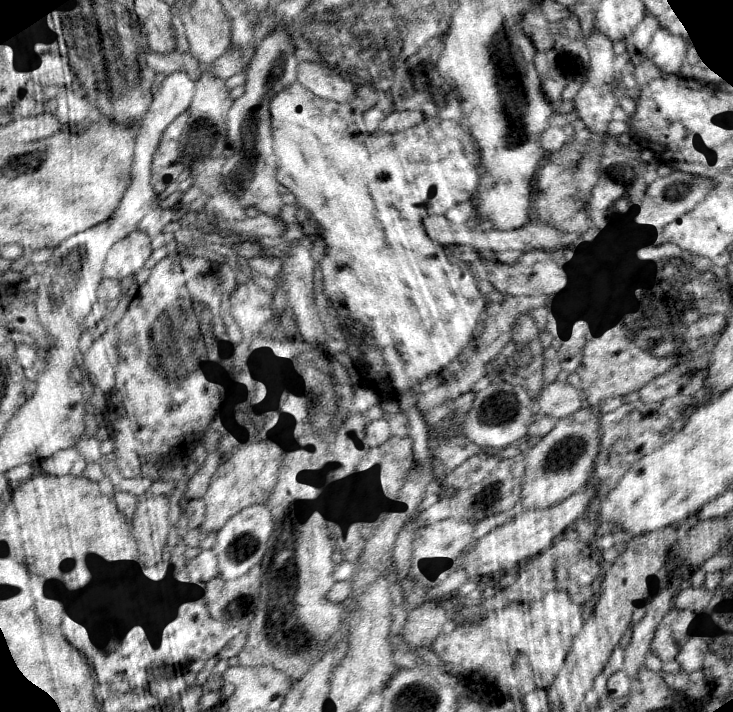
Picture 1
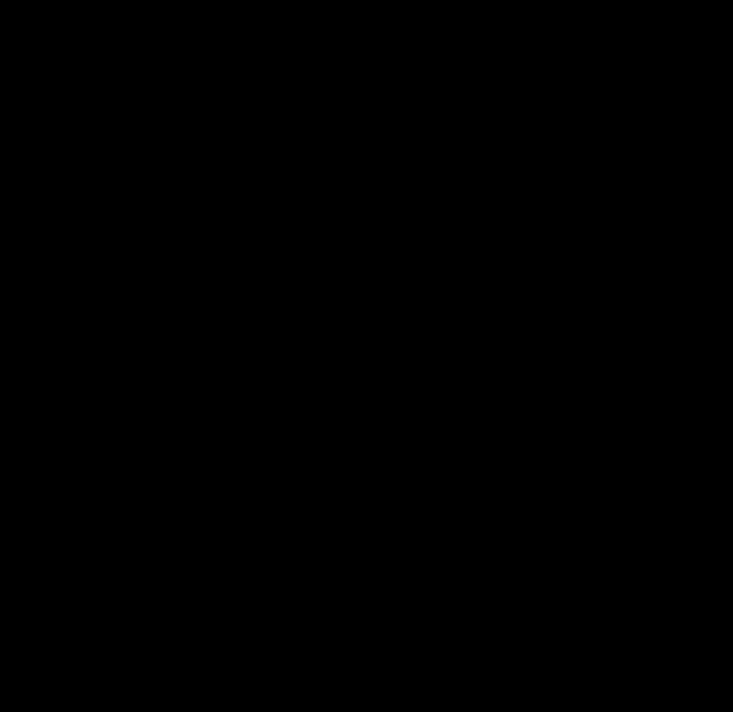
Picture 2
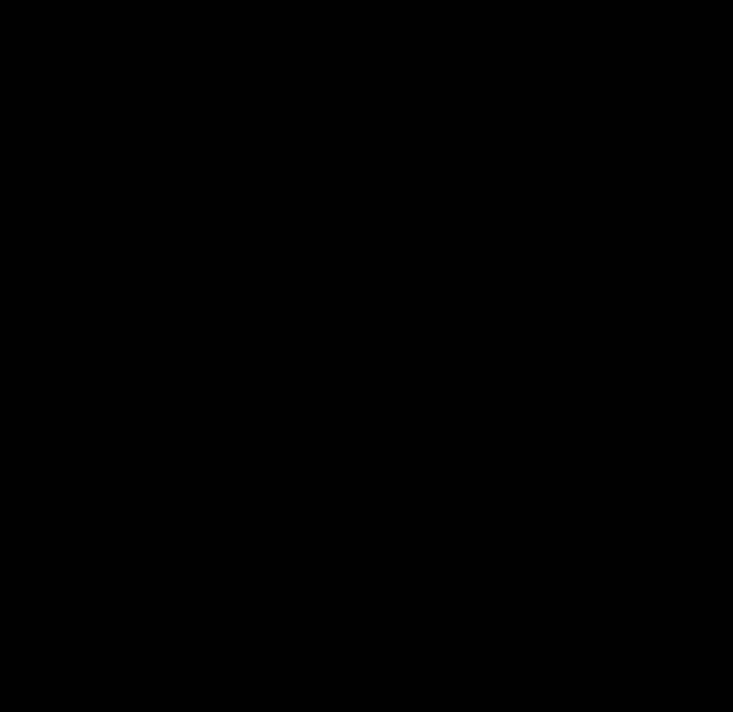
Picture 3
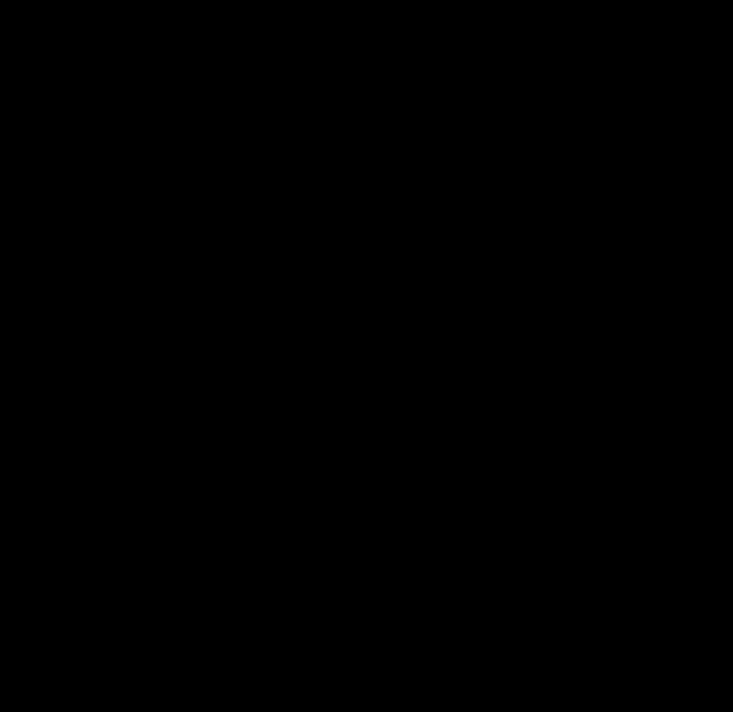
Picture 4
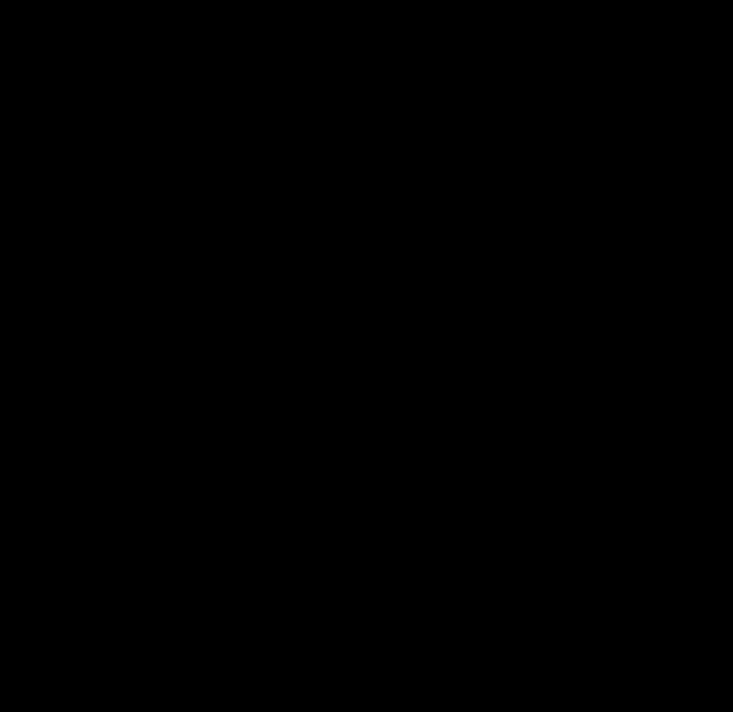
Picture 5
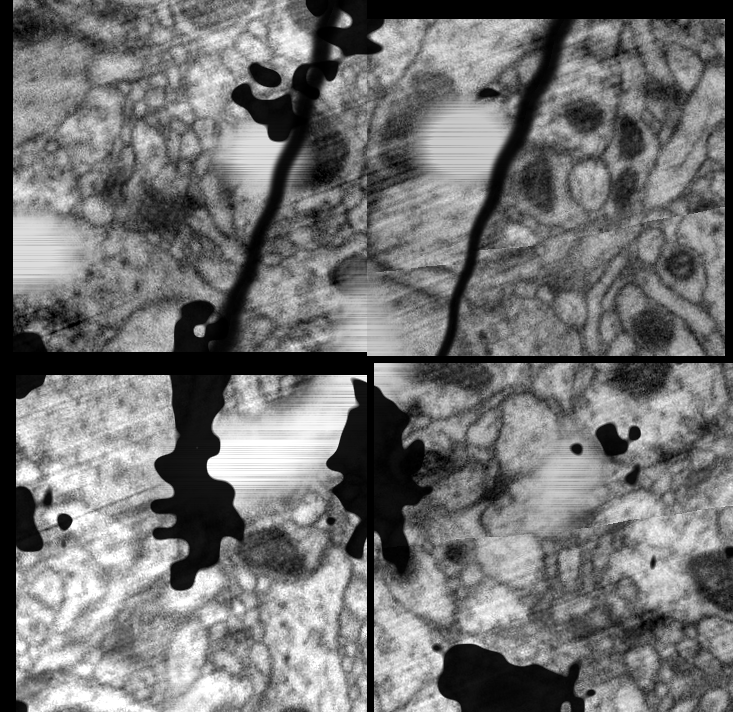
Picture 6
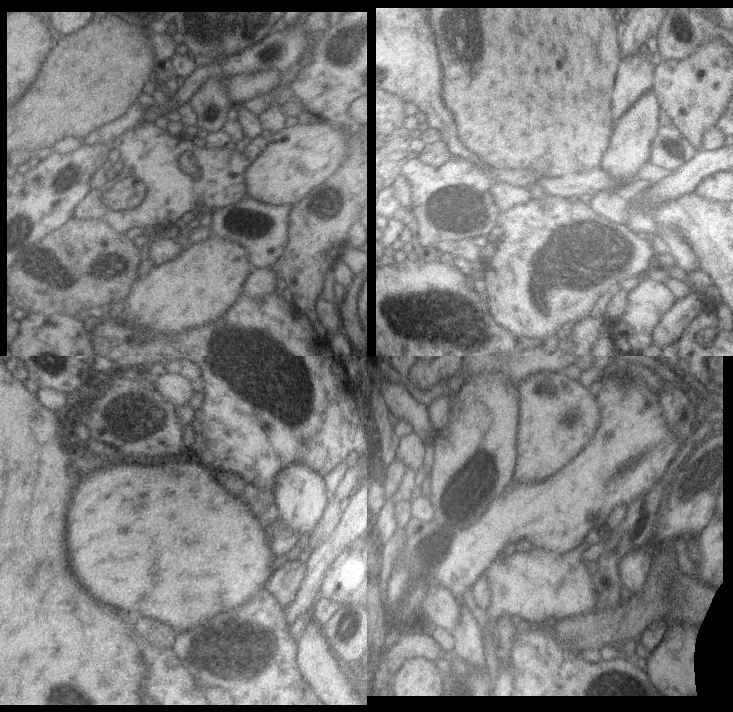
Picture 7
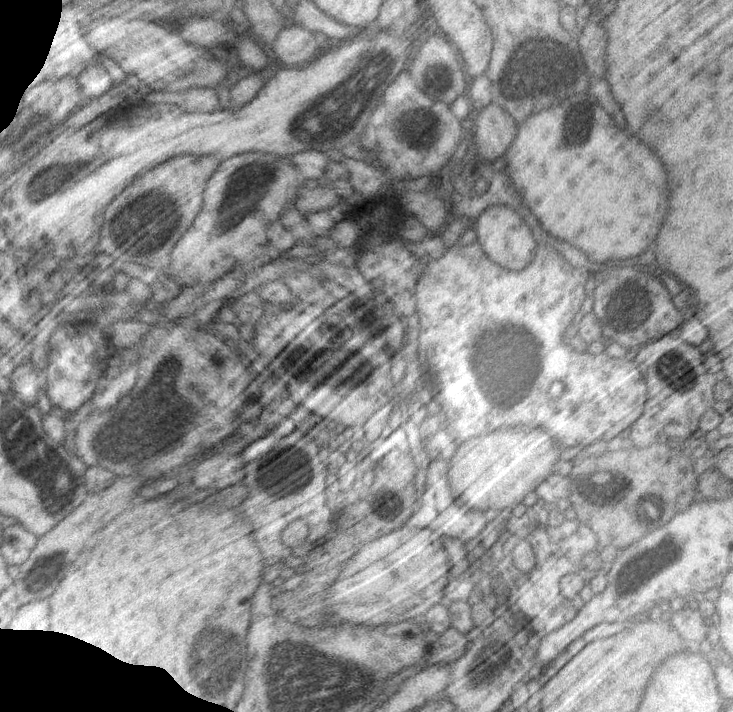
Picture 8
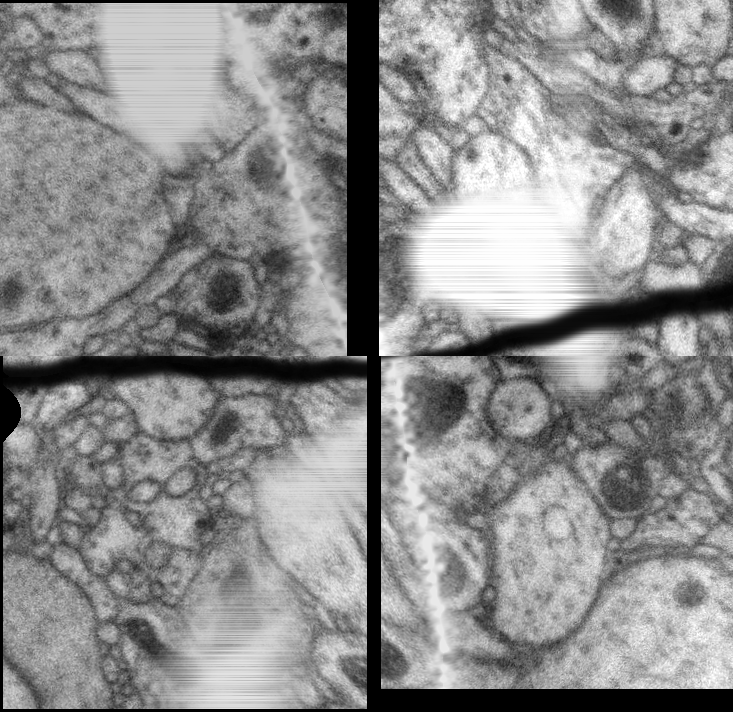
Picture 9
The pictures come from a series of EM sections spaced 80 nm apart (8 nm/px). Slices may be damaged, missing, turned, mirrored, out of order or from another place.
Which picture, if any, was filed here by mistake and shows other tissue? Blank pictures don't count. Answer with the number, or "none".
1

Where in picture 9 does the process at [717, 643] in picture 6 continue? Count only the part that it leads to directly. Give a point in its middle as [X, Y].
[650, 74]

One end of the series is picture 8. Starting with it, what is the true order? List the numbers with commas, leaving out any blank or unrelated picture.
8, 7, 9, 6

